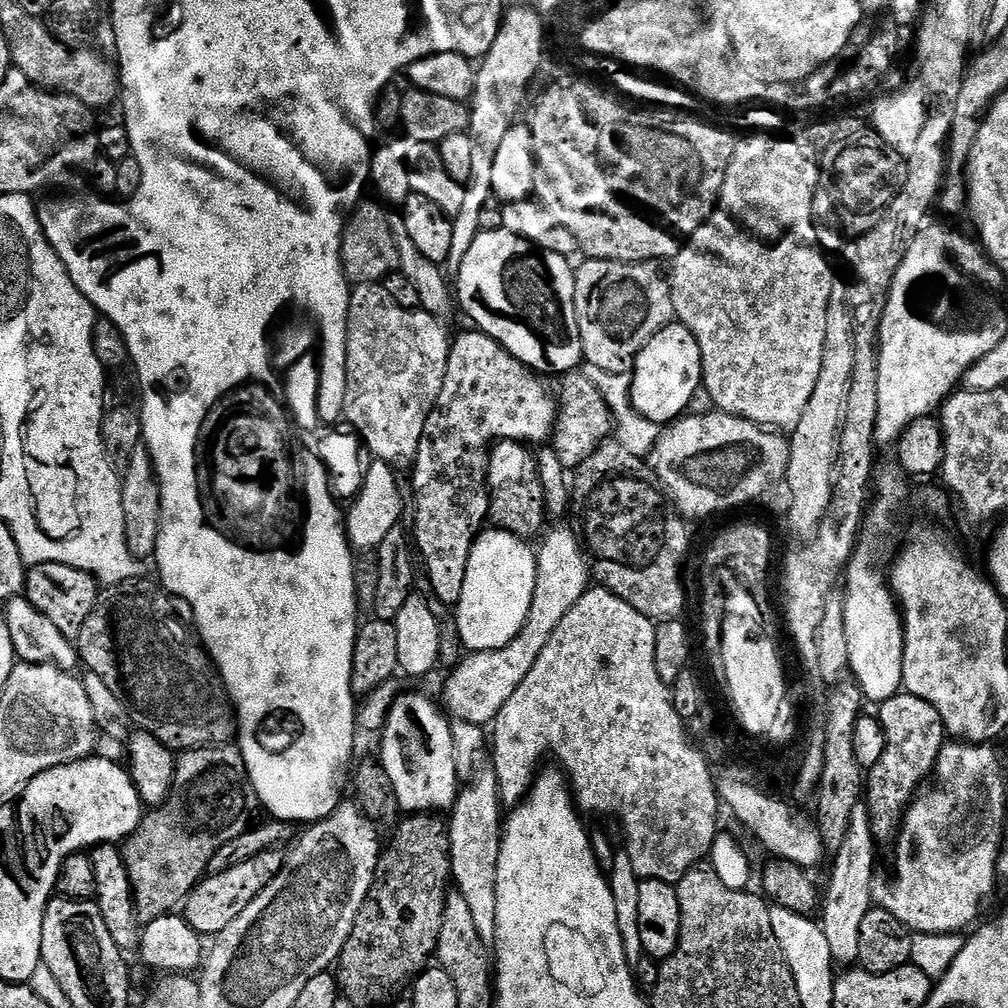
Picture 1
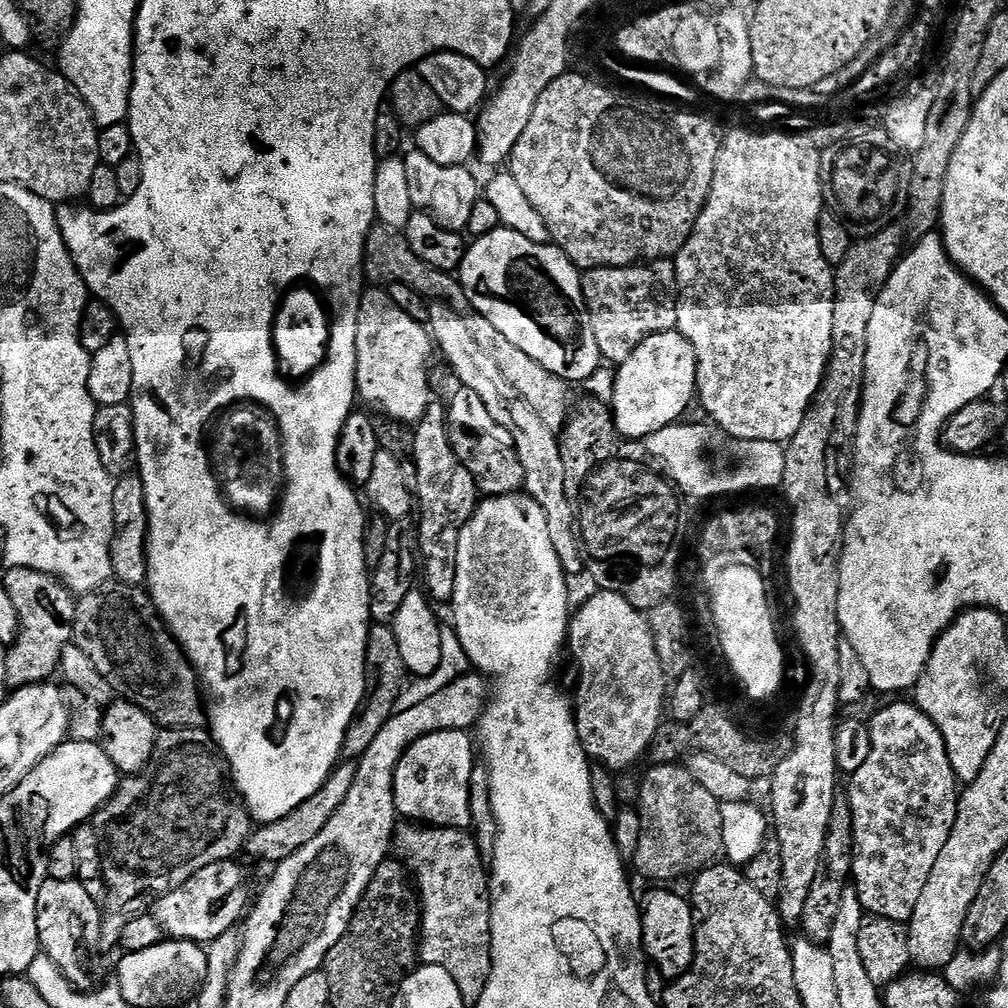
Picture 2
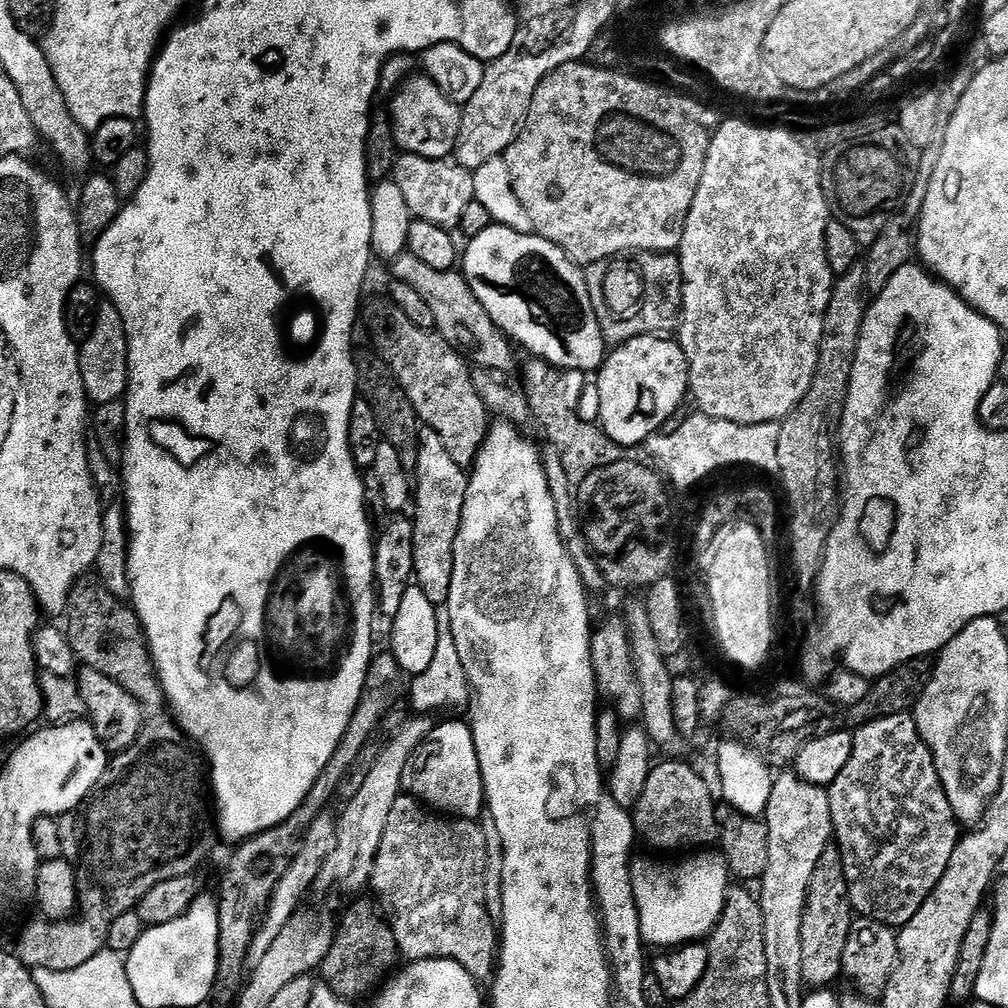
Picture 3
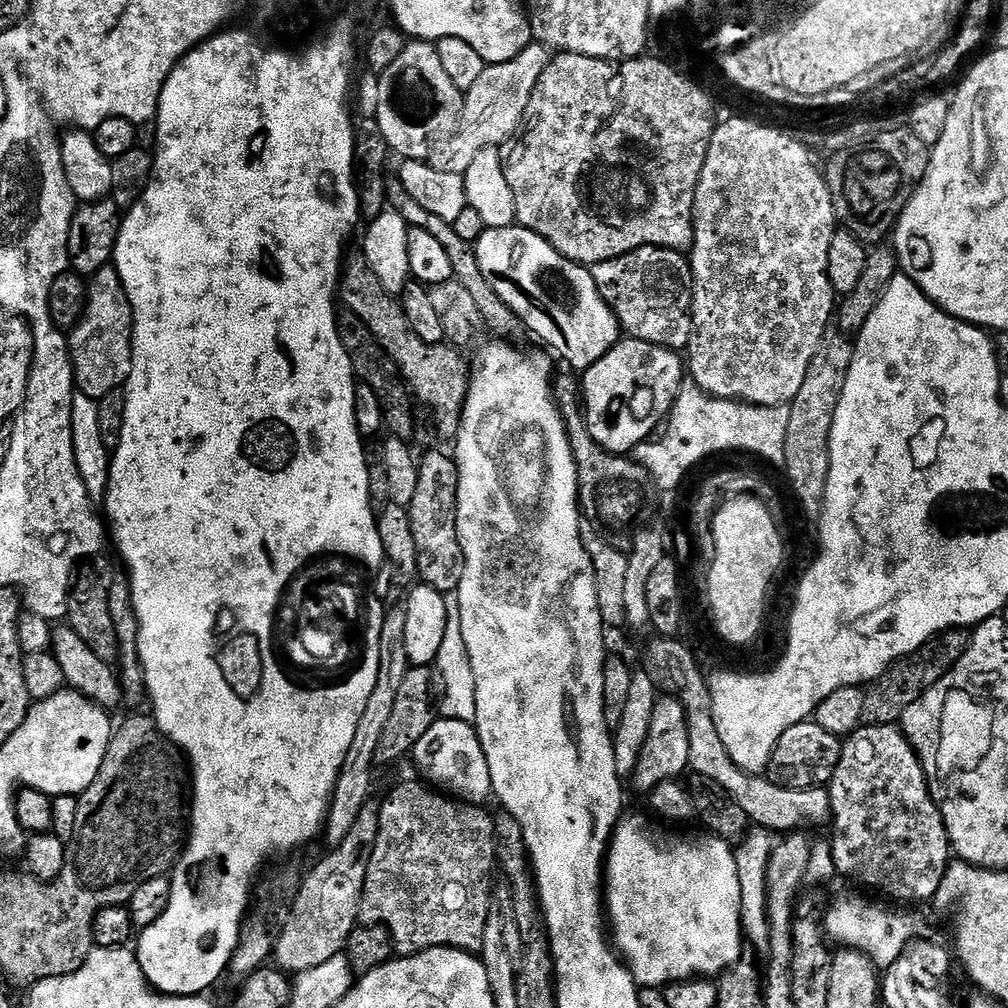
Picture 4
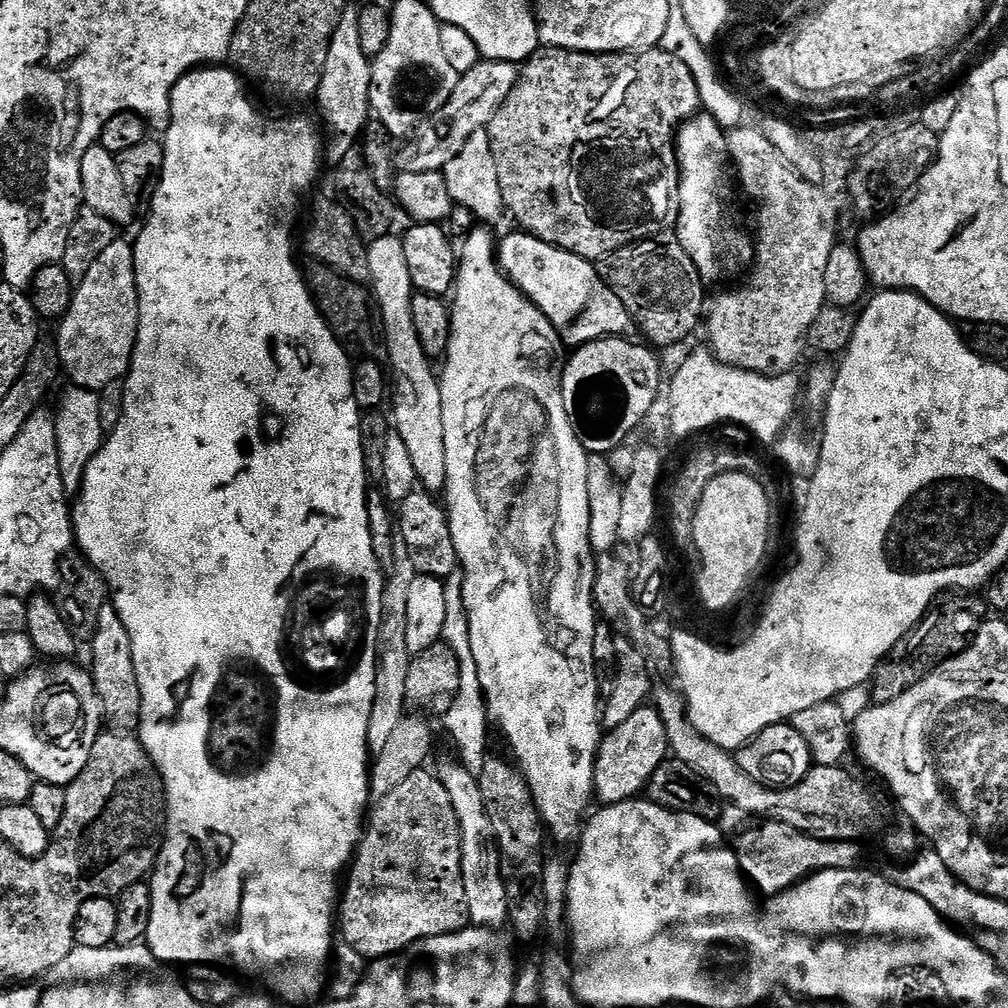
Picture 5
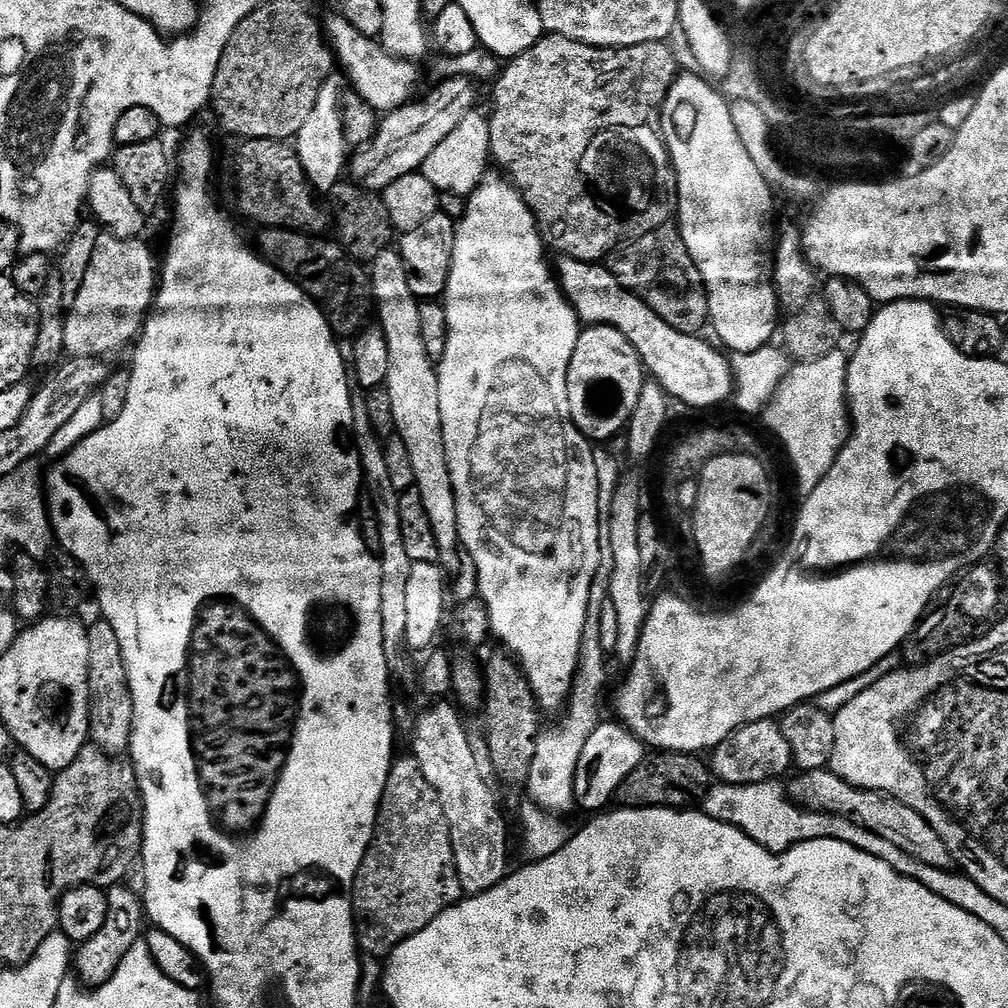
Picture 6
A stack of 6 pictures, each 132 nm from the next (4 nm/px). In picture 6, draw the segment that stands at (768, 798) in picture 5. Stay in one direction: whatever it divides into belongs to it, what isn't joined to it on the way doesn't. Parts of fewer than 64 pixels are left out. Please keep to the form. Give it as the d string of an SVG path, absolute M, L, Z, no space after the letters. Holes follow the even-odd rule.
M823 768L797 777L797 780L790 784L790 796L805 809L851 820L866 831L878 834L878 838L886 838L886 842L892 842L894 846L898 846L898 850L906 850L906 854L910 854L918 862L926 862L926 866L945 870L953 867L952 855L948 852L948 847L940 841L940 835L926 822L926 818L922 818L922 814L918 814L902 801L894 799L893 796L885 796L883 792L868 792L865 788L855 788L853 784L839 780L832 771Z

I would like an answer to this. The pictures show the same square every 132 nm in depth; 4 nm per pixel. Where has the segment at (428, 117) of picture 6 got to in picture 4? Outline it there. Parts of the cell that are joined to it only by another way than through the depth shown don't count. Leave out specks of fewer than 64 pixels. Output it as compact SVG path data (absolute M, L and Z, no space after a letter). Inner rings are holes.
M533 42L522 50L522 54L518 54L510 62L487 65L482 76L463 93L464 107L460 109L458 134L449 135L443 142L437 143L432 151L428 153L426 157L427 163L431 164L432 168L439 172L463 176L470 166L470 162L474 162L474 157L478 155L478 150L503 145L503 140L509 139L508 141L511 141L517 135L521 125L525 123L528 115L528 103L534 94L534 86L538 84L538 78L546 70L549 59L549 49L542 44Z

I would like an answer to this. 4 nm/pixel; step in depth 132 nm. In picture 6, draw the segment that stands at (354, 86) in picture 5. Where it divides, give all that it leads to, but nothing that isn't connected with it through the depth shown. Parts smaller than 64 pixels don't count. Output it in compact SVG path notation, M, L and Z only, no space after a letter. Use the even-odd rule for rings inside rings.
M338 74L328 76L318 92L317 101L306 118L305 125L294 137L294 147L299 154L299 161L302 168L310 178L313 188L319 195L326 196L326 193L333 190L339 182L340 176L346 170L350 154L349 145L345 142L345 134L342 130L340 114L340 93L345 89L345 81Z

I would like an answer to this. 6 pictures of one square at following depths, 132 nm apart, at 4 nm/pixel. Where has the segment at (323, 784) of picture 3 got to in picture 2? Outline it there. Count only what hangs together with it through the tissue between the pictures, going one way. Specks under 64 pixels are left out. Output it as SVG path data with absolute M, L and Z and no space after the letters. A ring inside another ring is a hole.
M373 623L369 627L368 641L366 642L366 669L370 673L370 687L346 730L342 753L345 761L359 761L360 757L366 754L366 750L370 750L374 738L378 738L382 726L386 726L392 713L397 711L396 697L402 691L400 672L403 673L405 667L402 662L402 654L398 651L396 631L391 624Z

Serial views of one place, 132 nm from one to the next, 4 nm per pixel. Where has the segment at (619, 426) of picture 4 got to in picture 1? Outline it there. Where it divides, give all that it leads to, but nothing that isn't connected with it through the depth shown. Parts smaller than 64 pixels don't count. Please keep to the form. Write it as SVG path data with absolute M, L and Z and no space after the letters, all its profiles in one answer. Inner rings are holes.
M673 322L665 326L661 332L654 334L650 342L646 342L644 349L638 354L636 366L632 369L632 401L638 410L650 422L661 426L667 426L683 417L689 411L688 403L699 393L702 388L704 371L702 370L702 350L698 350L698 338L690 334L690 330L679 322Z

